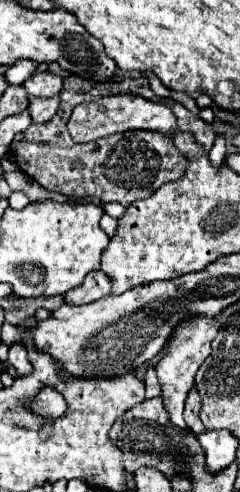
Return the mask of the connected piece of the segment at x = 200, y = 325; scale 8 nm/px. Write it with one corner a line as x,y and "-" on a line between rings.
186,317
186,321
182,325
178,325
178,329
174,329
174,333
170,335
172,339
170,339
170,343
166,343
168,351
156,363
156,375
158,375
160,387
162,387
160,399
170,417
170,423
174,423
174,427
182,429
182,433
190,433
190,429
182,417
186,397
194,385
196,371
200,369
204,359
210,355
210,343
214,341
218,329
222,329
222,323
216,317
196,317
196,319

